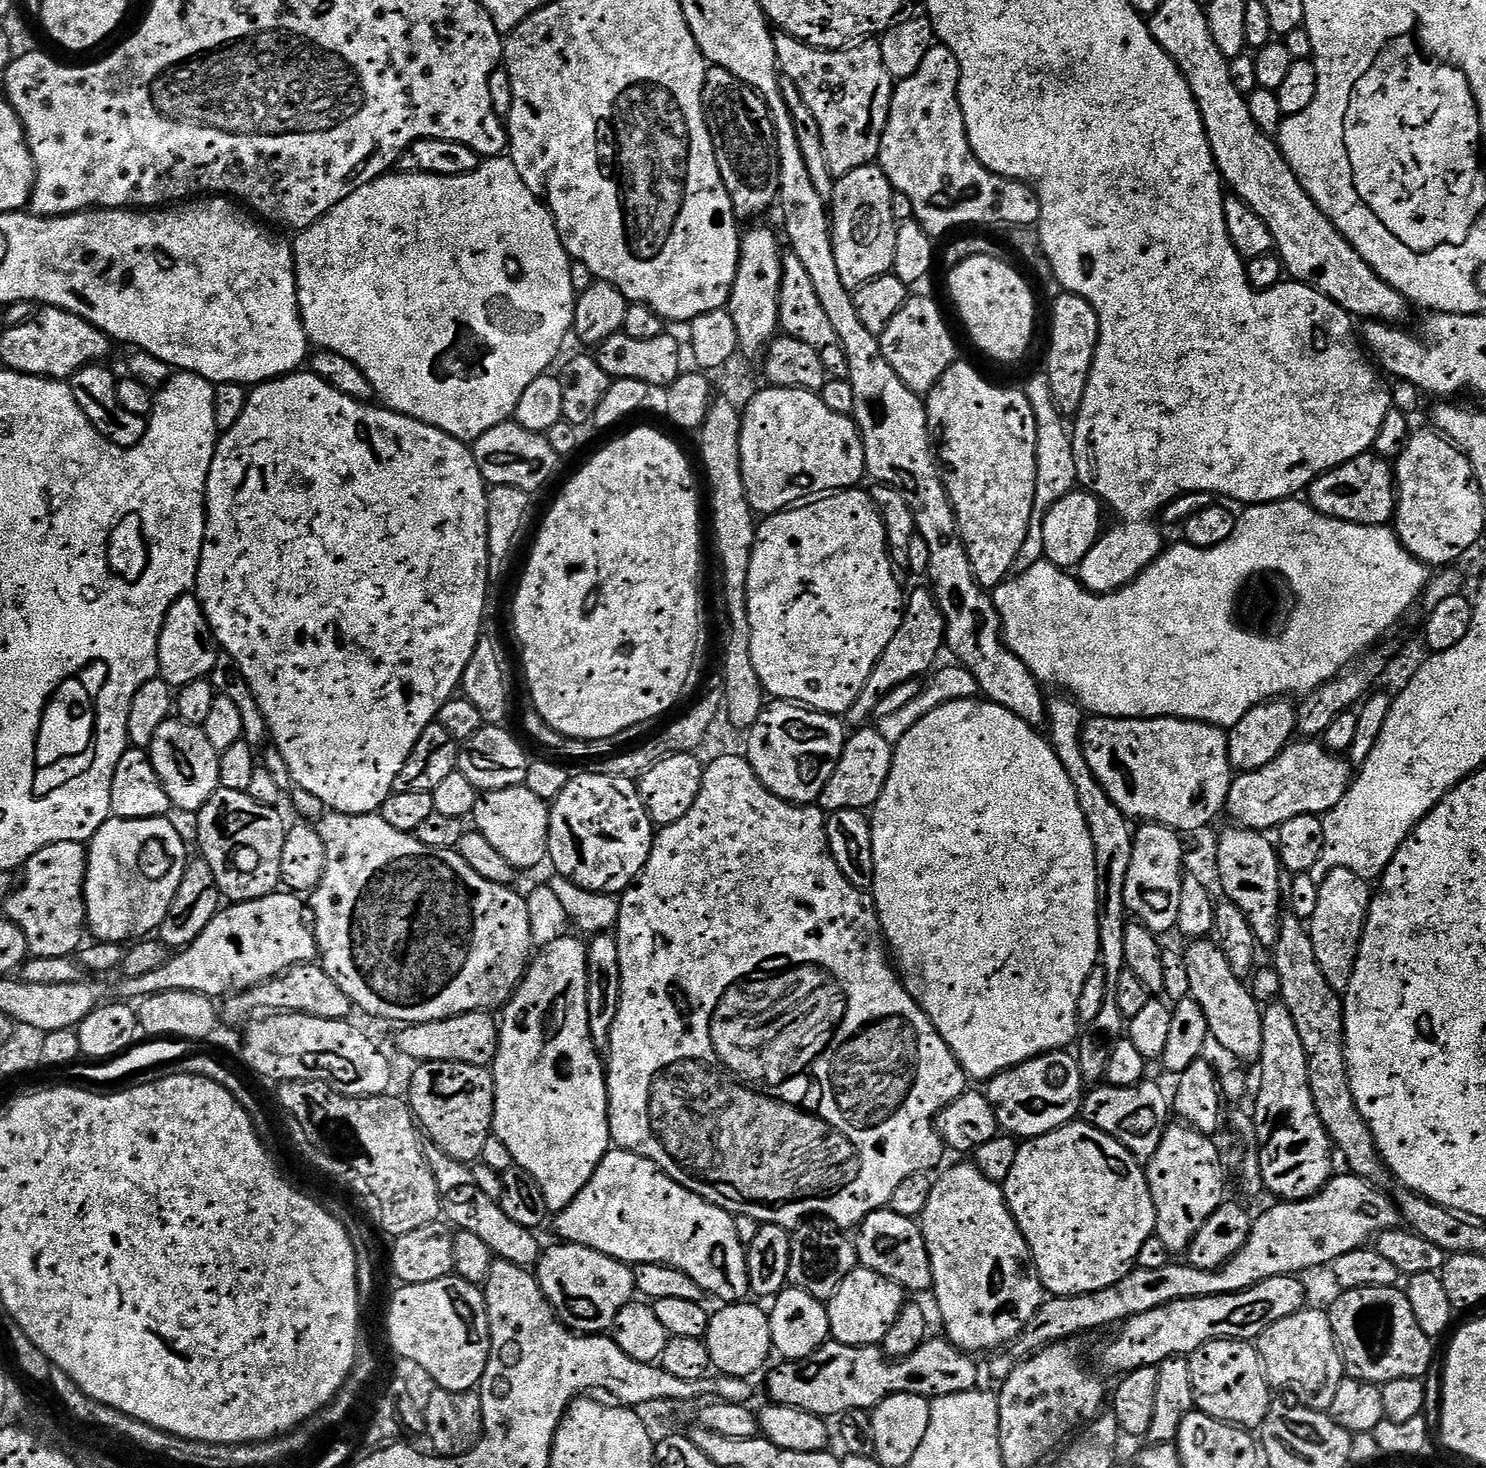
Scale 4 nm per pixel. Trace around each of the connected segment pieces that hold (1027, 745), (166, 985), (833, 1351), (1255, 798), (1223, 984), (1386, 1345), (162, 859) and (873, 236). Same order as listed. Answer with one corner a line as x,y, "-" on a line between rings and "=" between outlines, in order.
984,698
959,700
958,702
950,702
946,706
938,706
938,710
926,714
926,718
922,718
922,722
914,725
902,738
902,742
895,745
890,778
886,778
886,786
882,790
878,802
872,805
870,809
870,819
872,821
872,841
874,842
874,882
870,889
870,895
876,901
876,912
880,915
880,931
883,932
887,947
890,949
894,967
900,979
904,981
904,988
916,1000
917,1006
928,1015
930,1022
938,1030
942,1042
946,1042
946,1046
950,1046
954,1058
960,1063
960,1068
967,1074
969,1081
981,1080
981,1082
987,1082
1022,1062
1033,1060
1036,1056
1067,1049
1069,1047
1068,1043
1071,1040
1073,1043
1077,1039
1078,1029
1081,1027
1078,1018
1078,997
1082,994
1082,985
1086,983
1086,978
1090,978
1090,970
1097,968
1100,959
1098,874
1094,862
1094,842
1090,838
1090,830
1086,826
1082,806
1078,806
1078,794
1074,794
1074,786
1070,782
1070,778
1066,778
1066,770
1062,770
1062,762
1058,762
1058,754
1052,748
1051,743
1037,729
1030,727
1026,722
1022,722
1022,718
1010,714
1010,710
1006,710
=
277,890
266,898
241,904
229,903
228,909
225,907
220,910
196,941
187,948
179,949
158,970
151,974
142,974
142,978
121,979
119,999
124,1002
136,1002
141,998
167,992
200,992
203,996
224,998
229,994
239,994
249,988
266,984
269,980
275,980
277,976
283,976
299,964
313,963
318,956
316,925
311,907
300,900
303,899
299,895
287,890
=
929,1338
922,1347
914,1350
901,1360
890,1360
884,1355
880,1346
850,1346
839,1344
837,1340
829,1339
816,1353
804,1360
793,1360
781,1363
781,1368
776,1368
768,1376
768,1400
774,1404
801,1408
815,1416
825,1418
839,1418
850,1410
871,1410
876,1408
886,1398
894,1394
918,1394
935,1398
938,1396
953,1396
959,1392
971,1392
977,1387
980,1380
980,1372
971,1355
961,1352
960,1349
948,1343
947,1339
=
1300,743
1304,744
1289,744
1274,762
1253,772
1240,772
1233,779
1226,805
1226,816
1233,825
1267,833
1268,828
1279,829
1290,818
1320,816
1342,802
1354,779
1349,761
1343,755
1329,752
1323,743
=
1205,938
1191,941
1187,947
1182,955
1190,978
1191,999
1202,1006
1211,1039
1215,1043
1217,1040
1234,1059
1255,1065
1262,1054
1262,1005
1255,1000
1253,989
1230,970
1230,962
1226,962
1219,944
=
1350,1288
1344,1290
1341,1297
1328,1312
1328,1321
1332,1324
1332,1333
1344,1358
1347,1375
1353,1380
1365,1380
1371,1384
1394,1382
1394,1378
1424,1378
1432,1364
1431,1350
1433,1341
1422,1334
1422,1326
1410,1310
1407,1291
1395,1288
=
109,818
91,840
87,841
88,869
84,883
84,901
88,918
87,927
97,941
105,940
115,944
127,945
141,938
148,938
159,929
167,918
167,912
178,894
183,880
184,869
190,861
188,848
180,837
180,832
171,824
171,819
138,818
137,820
117,820
=
875,163
862,166
858,170
850,170
850,174
839,177
835,183
832,196
830,192
834,259
838,262
838,274
842,274
842,286
855,290
874,278
889,275
894,266
894,238
898,227
891,209
894,189
886,174

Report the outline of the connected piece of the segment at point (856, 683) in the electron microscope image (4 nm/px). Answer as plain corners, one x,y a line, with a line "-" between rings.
854,487
843,492
825,494
811,502
786,508
783,512
771,513
765,519
768,521
765,524
763,521
756,529
756,541
750,558
748,575
750,658
754,658
754,670
758,673
765,693
777,701
807,706
817,712
846,714
850,706
854,706
858,694
862,694
862,686
866,686
878,658
882,658
882,650
890,646
890,638
894,638
894,634
898,634
898,626
902,626
906,592
905,589
900,589
900,580
896,577
897,569
892,563
892,556
888,553
886,530
882,526
882,518
874,506
871,495
867,491
860,491
859,487

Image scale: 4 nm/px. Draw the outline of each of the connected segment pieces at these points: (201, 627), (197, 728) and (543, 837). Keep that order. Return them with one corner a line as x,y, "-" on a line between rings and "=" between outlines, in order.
192,594
178,598
178,602
170,606
170,614
166,614
166,622
158,638
159,679
166,681
173,690
178,690
190,682
207,680
214,670
217,655
216,635
212,632
200,601
=
169,718
162,722
158,734
154,734
150,755
173,809
199,813
200,808
206,806
208,799
220,787
220,753
214,750
214,746
210,746
210,738
206,738
204,729
199,724
188,724
179,718
=
526,787
507,788
483,793
477,799
474,813
475,831
480,832
517,870
536,868
548,860
548,813
549,805
538,794
530,794

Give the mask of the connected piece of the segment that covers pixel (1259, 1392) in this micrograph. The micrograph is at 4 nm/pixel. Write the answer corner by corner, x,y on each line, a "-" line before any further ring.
1212,1340
1193,1352
1189,1361
1195,1407
1210,1418
1238,1428
1259,1429
1274,1399
1255,1343
1247,1340

